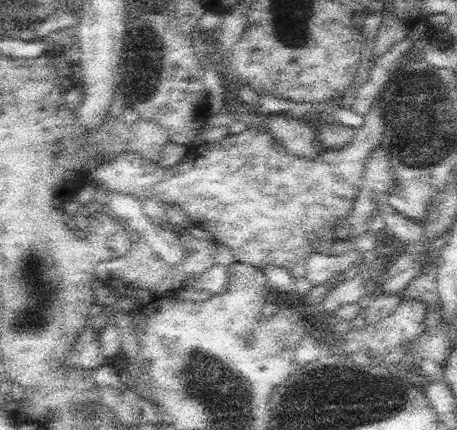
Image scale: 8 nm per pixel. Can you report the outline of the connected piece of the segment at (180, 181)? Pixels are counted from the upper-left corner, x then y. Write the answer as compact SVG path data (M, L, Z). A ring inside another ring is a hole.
M377 99L365 115L365 123L353 135L351 143L343 149L325 149L321 155L317 155L317 159L295 157L269 133L263 133L259 131L259 127L249 125L241 133L229 133L227 137L215 143L203 141L201 145L187 145L183 161L179 161L173 169L163 169L155 163L149 163L139 153L125 151L113 161L101 163L87 177L105 183L109 191L129 193L143 201L161 199L165 207L169 203L177 203L183 209L183 215L193 221L193 225L201 227L203 231L209 231L211 241L217 247L231 249L235 263L253 265L259 271L267 265L275 265L279 269L287 269L297 281L301 277L307 277L305 265L311 251L319 251L325 255L331 253L331 247L337 241L335 229L345 223L353 209L353 201L357 199L359 187L363 183L365 163L369 155L381 145L383 129L383 103L381 99ZM311 233L315 233L313 241L309 241Z

